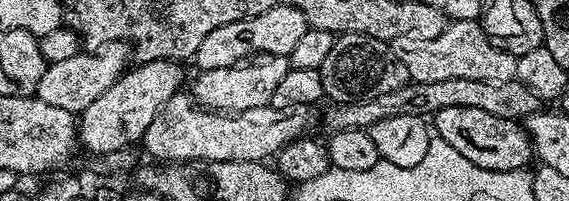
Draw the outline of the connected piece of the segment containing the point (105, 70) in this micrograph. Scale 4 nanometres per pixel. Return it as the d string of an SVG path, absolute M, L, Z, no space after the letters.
M111 41L108 45L98 46L94 51L80 51L69 59L61 59L48 64L45 75L41 75L41 83L37 90L39 100L52 107L61 107L61 111L81 114L93 99L97 99L125 72L129 61L129 46L126 41Z

